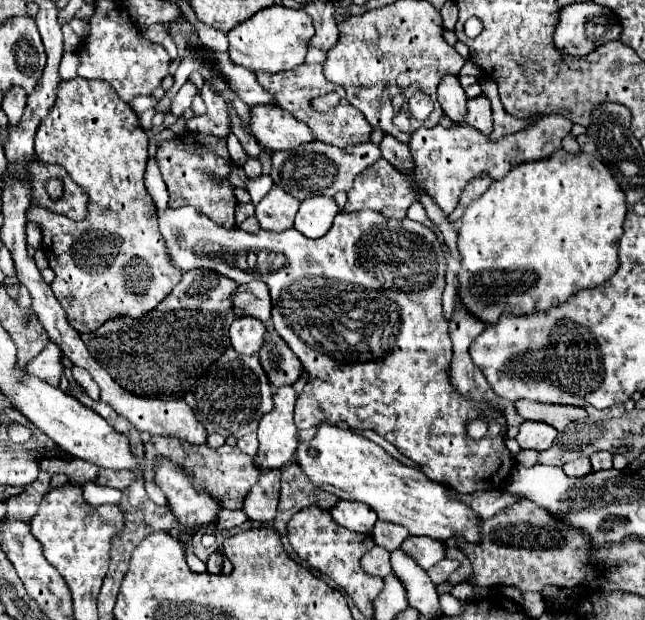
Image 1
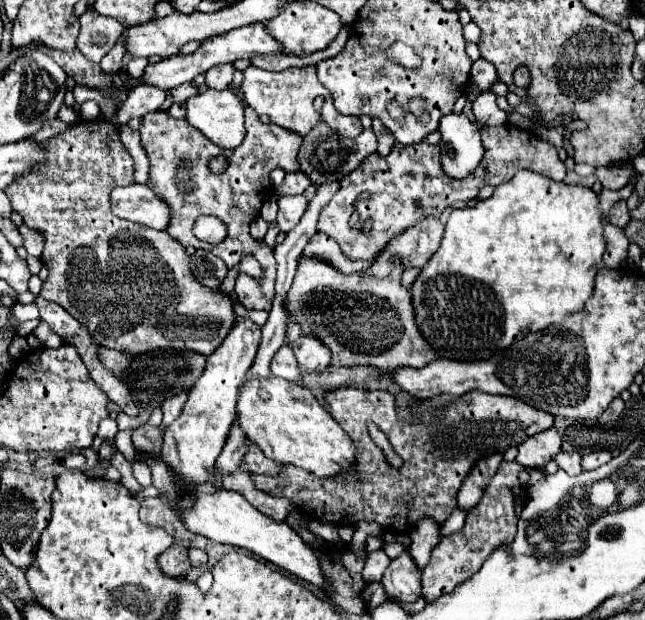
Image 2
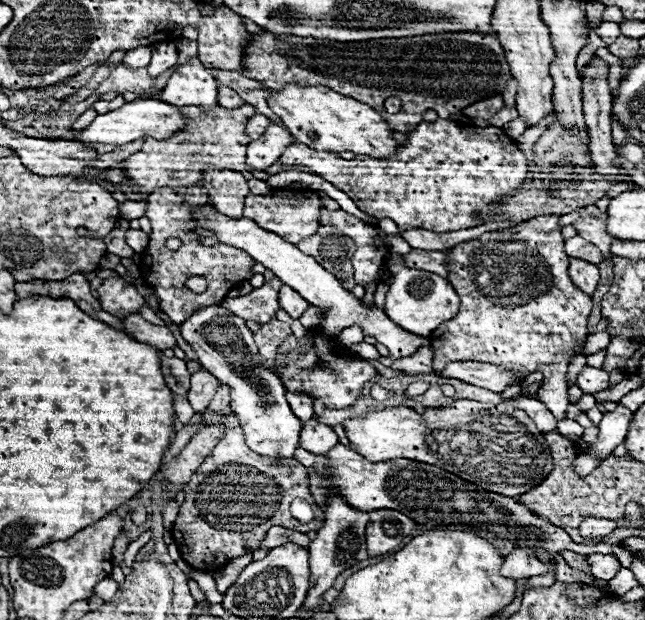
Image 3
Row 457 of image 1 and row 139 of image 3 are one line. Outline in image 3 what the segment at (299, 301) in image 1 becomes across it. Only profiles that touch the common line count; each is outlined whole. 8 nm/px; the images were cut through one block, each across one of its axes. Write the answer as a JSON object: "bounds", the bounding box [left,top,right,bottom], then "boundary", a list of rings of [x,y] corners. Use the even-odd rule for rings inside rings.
{"bounds":[280,118,526,234],"boundary":[[[438,118],[438,120],[432,122],[432,124],[430,124],[430,122],[420,122],[420,124],[408,134],[406,142],[404,142],[402,146],[398,146],[398,150],[396,150],[392,156],[388,156],[388,158],[356,156],[354,160],[344,160],[344,158],[340,158],[338,154],[334,154],[334,152],[320,152],[320,150],[312,150],[312,148],[308,148],[306,144],[298,144],[298,142],[294,142],[294,144],[290,144],[290,146],[286,148],[286,152],[282,154],[280,162],[284,162],[284,164],[300,164],[300,166],[308,166],[310,170],[314,170],[314,174],[322,176],[324,180],[328,180],[330,184],[334,184],[338,190],[346,192],[346,194],[356,202],[356,206],[358,206],[360,210],[372,214],[372,216],[378,218],[378,220],[380,220],[380,218],[390,218],[390,220],[394,220],[394,222],[398,224],[400,232],[406,232],[406,230],[412,230],[412,228],[424,228],[424,230],[430,230],[430,232],[438,232],[438,234],[444,232],[444,234],[446,234],[446,232],[456,232],[456,230],[466,230],[466,228],[480,226],[482,222],[486,222],[486,220],[490,220],[492,216],[498,214],[500,204],[502,204],[508,196],[514,196],[514,190],[522,188],[522,184],[524,184],[524,176],[526,176],[526,158],[524,158],[524,154],[522,154],[520,150],[516,150],[516,142],[514,142],[512,138],[508,138],[508,136],[502,132],[502,128],[494,128],[494,126],[486,126],[486,128],[462,126],[462,124],[454,122],[454,120],[442,120],[442,118]]]}

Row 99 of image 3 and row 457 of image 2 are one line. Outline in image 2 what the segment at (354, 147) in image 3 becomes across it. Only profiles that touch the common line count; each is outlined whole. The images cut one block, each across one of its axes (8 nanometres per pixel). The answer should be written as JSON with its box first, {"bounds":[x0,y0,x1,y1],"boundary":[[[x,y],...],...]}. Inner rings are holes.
{"bounds":[236,378,354,478],"boundary":[[[260,378],[240,386],[236,418],[246,438],[270,460],[294,464],[320,478],[336,476],[354,462],[354,448],[346,432],[322,408],[308,388],[286,382],[284,378]]]}

